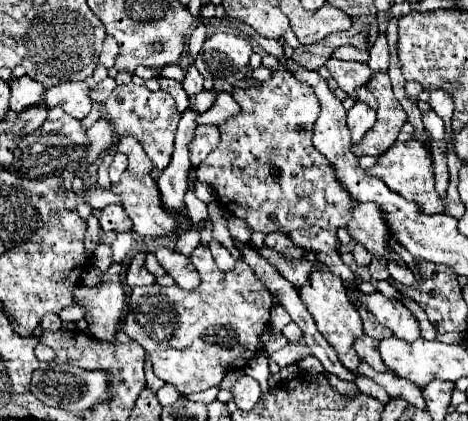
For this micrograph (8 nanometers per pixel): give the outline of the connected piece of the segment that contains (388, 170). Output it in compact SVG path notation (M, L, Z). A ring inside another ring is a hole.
M409 139L405 143L395 141L383 155L379 155L377 163L371 169L367 169L367 175L379 177L391 191L417 203L421 213L443 213L445 211L445 201L439 199L439 195L435 193L433 161L429 157L429 151L423 143L419 143L415 139Z

